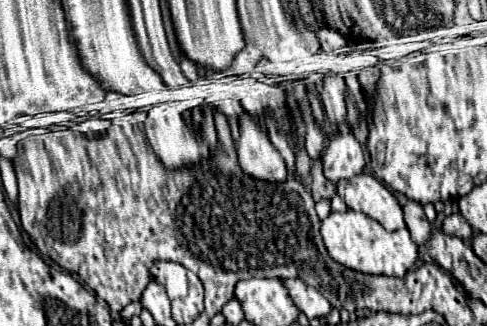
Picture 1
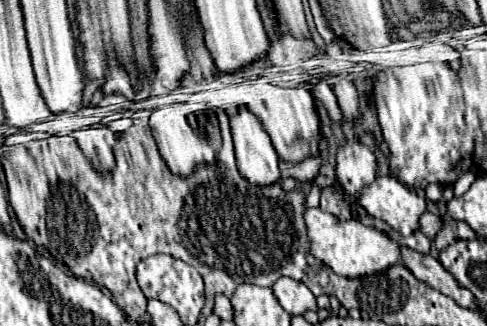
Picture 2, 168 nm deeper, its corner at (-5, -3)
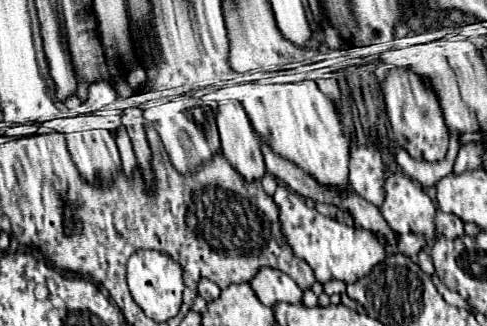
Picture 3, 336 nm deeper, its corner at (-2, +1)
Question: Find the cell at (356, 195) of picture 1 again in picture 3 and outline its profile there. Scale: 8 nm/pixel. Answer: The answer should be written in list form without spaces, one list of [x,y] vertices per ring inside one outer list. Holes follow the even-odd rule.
[[[393,173],[385,179],[383,189],[385,199],[379,209],[395,233],[405,235],[411,231],[435,237],[435,205],[417,181],[403,173]]]

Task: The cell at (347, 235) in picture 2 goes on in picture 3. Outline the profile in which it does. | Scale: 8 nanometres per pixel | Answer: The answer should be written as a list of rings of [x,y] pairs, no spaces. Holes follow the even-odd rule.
[[[279,183],[273,199],[281,209],[281,223],[287,243],[299,259],[311,265],[317,281],[325,283],[331,279],[339,279],[343,283],[353,283],[365,277],[379,261],[385,259],[385,247],[379,243],[375,233],[343,225],[339,221],[333,221],[331,217],[321,215],[317,209],[309,209],[297,193],[289,191],[287,185]]]

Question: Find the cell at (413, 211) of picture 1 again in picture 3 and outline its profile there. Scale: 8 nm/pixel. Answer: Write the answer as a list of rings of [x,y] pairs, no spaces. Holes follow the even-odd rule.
[[[437,209],[435,231],[437,235],[445,235],[447,239],[457,239],[463,235],[463,221],[457,221],[457,217],[449,213],[441,213],[441,209]]]

